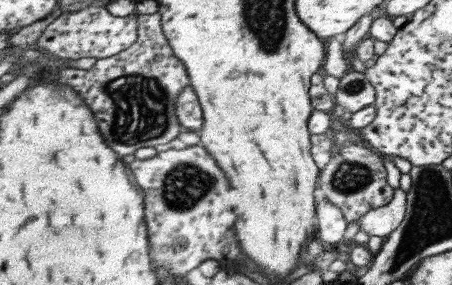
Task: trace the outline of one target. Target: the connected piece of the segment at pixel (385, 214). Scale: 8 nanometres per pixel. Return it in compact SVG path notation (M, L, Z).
M400 188L394 189L392 199L386 205L370 209L359 217L358 230L367 233L368 237L371 235L381 238L388 236L402 221L405 214L405 197L406 192Z

